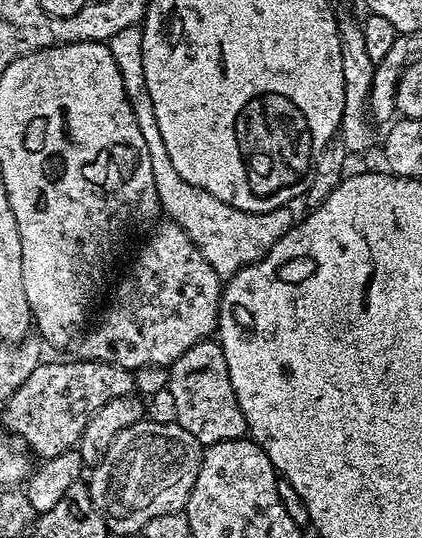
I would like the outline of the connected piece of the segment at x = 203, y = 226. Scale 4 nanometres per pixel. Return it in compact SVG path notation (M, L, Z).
M140 25L126 27L126 31L118 31L118 35L110 38L106 44L110 55L114 55L114 63L118 63L118 71L122 75L124 90L128 96L130 107L134 111L134 119L138 119L138 128L142 131L142 139L146 139L146 147L150 151L150 167L154 170L154 187L158 191L160 208L167 220L182 227L182 231L186 231L186 235L190 235L190 239L196 244L198 251L202 251L202 259L206 259L206 263L210 263L210 267L214 267L214 271L221 279L230 278L242 267L261 261L270 251L270 247L274 247L274 243L278 243L278 239L282 239L282 235L286 235L292 229L294 216L292 217L291 212L293 210L285 207L269 213L238 211L238 207L230 207L226 203L222 203L222 199L214 199L214 195L210 195L210 191L202 191L202 187L194 187L194 183L186 183L186 179L182 179L182 175L178 175L178 171L174 171L174 163L170 163L170 154L166 152L166 142L162 140L158 119L154 116L154 103L150 103L150 91L146 91L146 71L142 71L143 34L144 30Z

